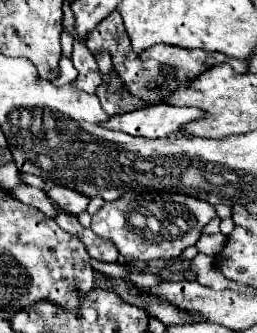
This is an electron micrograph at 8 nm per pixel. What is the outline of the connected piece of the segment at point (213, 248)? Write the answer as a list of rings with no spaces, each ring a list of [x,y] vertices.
[[[221,232],[219,234],[211,234],[211,236],[201,236],[195,244],[195,248],[201,252],[201,254],[207,254],[207,256],[215,256],[219,254],[219,248],[223,248],[226,242],[226,236],[223,236]]]

